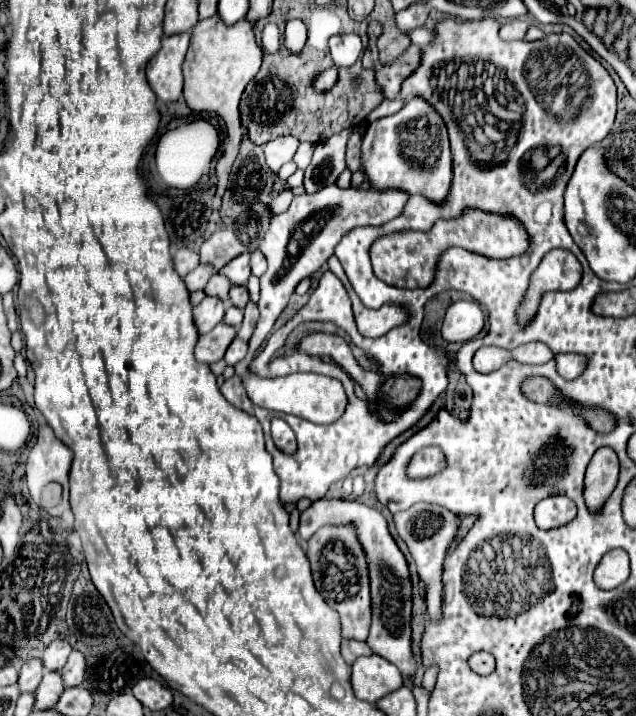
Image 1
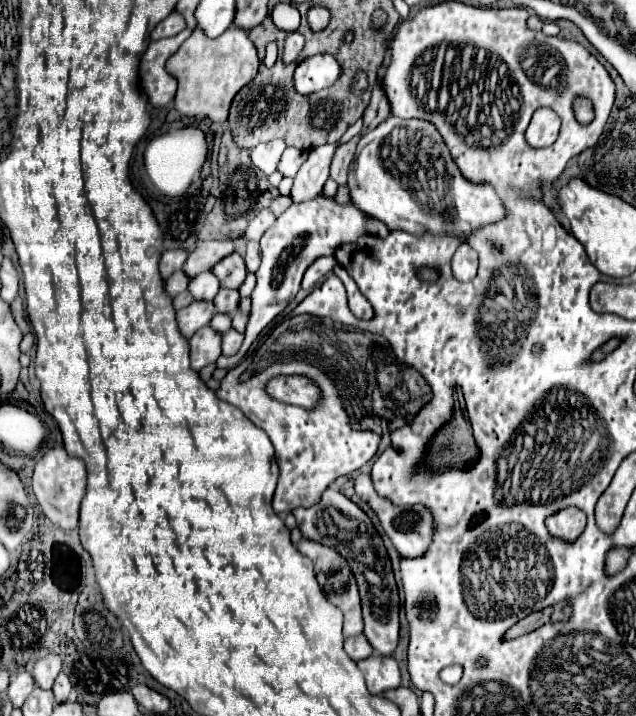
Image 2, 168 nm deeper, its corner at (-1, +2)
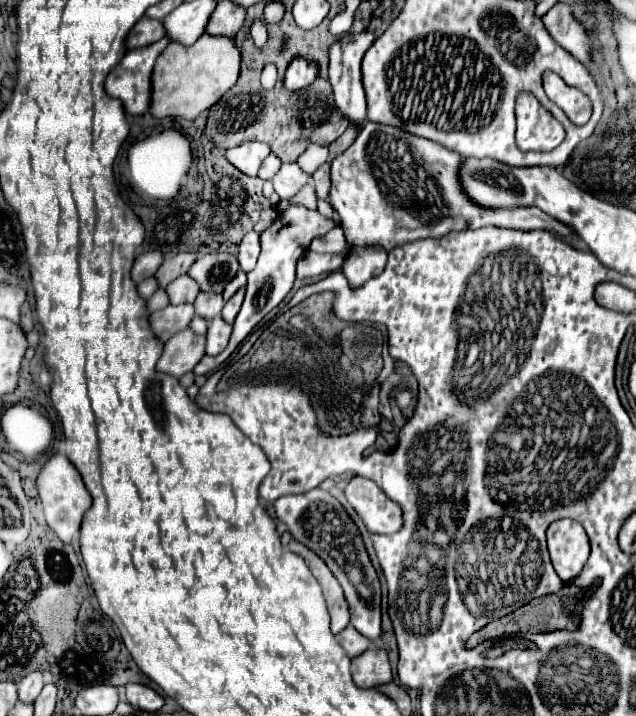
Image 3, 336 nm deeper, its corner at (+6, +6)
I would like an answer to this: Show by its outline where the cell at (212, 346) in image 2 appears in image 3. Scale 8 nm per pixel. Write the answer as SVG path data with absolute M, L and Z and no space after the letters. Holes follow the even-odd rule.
M187 328L181 330L179 334L173 334L165 342L163 354L157 360L155 370L181 378L183 374L191 372L203 356L205 356L205 336L197 336Z

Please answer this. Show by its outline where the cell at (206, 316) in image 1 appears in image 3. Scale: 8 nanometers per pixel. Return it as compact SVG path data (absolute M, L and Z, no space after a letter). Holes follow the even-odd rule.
M179 304L179 306L167 306L163 310L149 314L149 326L157 340L165 342L175 332L181 332L189 326L191 318L195 316L191 304Z

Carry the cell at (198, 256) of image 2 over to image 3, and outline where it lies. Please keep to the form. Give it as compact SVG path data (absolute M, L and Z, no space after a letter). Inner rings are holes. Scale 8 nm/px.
M181 252L181 254L165 260L159 266L159 270L155 272L155 280L157 280L159 288L167 288L167 284L173 282L177 276L187 274L187 270L195 262L195 258L197 258L195 252Z

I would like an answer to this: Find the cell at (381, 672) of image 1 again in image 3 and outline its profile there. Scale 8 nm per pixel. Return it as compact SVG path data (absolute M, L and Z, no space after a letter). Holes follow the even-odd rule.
M369 648L351 660L353 682L359 688L375 688L391 682L391 666L383 648Z

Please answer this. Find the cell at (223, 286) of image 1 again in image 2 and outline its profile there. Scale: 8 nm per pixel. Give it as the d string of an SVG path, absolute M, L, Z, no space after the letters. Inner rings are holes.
M202 272L190 280L188 290L192 292L194 300L212 300L214 294L218 294L220 290L220 282L218 278L214 278L212 272Z

